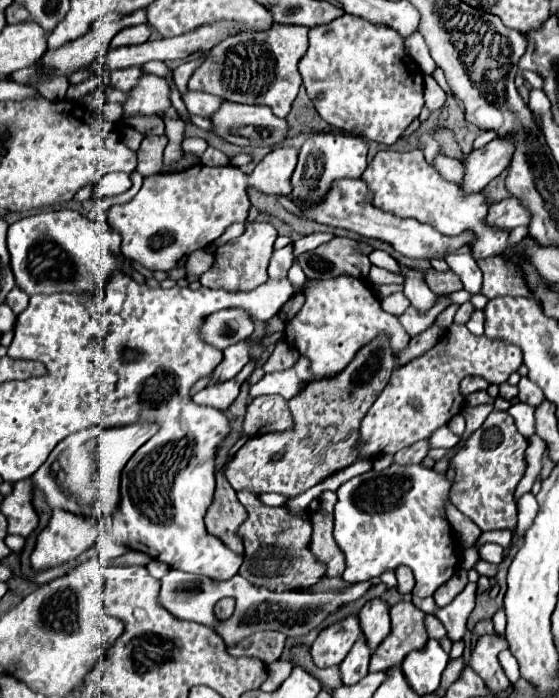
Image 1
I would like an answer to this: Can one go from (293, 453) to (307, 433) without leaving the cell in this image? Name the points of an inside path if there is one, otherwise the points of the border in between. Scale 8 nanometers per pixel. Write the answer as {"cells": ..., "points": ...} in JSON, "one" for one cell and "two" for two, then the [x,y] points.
{"cells":"one","points":[[295,439]]}

